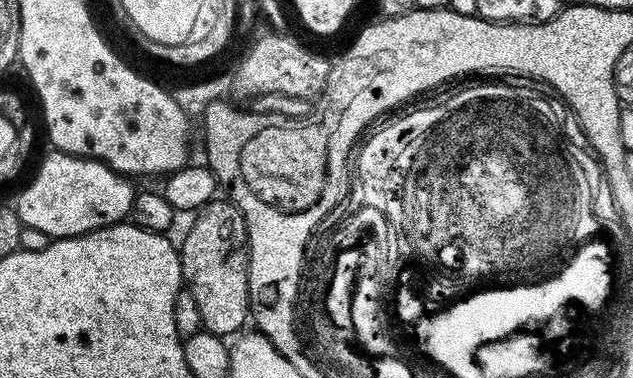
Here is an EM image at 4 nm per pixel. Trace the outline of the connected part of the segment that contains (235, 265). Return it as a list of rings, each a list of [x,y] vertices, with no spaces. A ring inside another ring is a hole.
[[[213,200],[195,215],[192,227],[184,238],[184,243],[179,243],[180,251],[180,276],[183,285],[188,289],[194,301],[198,304],[198,313],[201,316],[203,329],[211,334],[221,336],[235,335],[245,329],[244,321],[247,323],[250,318],[250,307],[248,305],[248,243],[250,235],[248,223],[243,209],[235,206],[237,203],[220,202]]]

